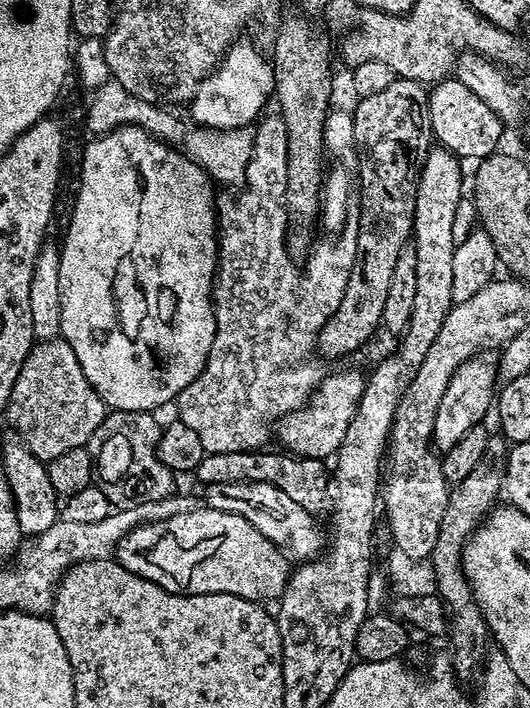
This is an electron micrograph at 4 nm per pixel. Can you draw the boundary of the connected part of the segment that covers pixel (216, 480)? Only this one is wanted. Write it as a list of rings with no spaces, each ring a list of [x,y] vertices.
[[[257,450],[255,452],[209,452],[203,458],[194,473],[195,479],[201,480],[204,486],[221,484],[222,482],[266,482],[270,486],[278,486],[282,494],[288,495],[302,510],[313,514],[327,509],[330,504],[330,468],[324,460],[315,460],[309,456],[297,456],[287,451],[268,452],[269,450]]]

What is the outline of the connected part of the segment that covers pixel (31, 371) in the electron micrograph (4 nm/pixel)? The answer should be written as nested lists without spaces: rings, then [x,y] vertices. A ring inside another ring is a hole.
[[[57,338],[33,343],[26,362],[22,362],[18,382],[14,382],[14,390],[10,390],[6,415],[12,423],[13,430],[20,435],[17,436],[19,443],[30,449],[38,459],[47,462],[58,458],[58,454],[66,454],[66,450],[85,447],[103,422],[106,405],[90,386],[86,374],[82,374],[82,366],[78,366],[78,358],[74,350],[70,350],[65,340]]]

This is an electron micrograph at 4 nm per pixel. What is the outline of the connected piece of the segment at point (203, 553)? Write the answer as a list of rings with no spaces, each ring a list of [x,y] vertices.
[[[207,506],[193,507],[192,511],[174,514],[169,520],[152,520],[148,524],[138,525],[122,537],[114,559],[130,570],[130,574],[138,574],[162,586],[162,590],[176,592],[179,596],[234,594],[257,602],[276,602],[284,593],[290,575],[290,561],[278,546],[270,542],[270,538],[266,538],[266,534],[254,530],[254,526],[250,526],[250,522],[239,514],[226,514]]]

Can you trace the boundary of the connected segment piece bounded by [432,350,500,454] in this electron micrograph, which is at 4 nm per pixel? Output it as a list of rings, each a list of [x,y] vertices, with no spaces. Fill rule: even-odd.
[[[483,350],[462,362],[454,372],[450,384],[442,397],[442,402],[435,411],[432,447],[437,453],[443,454],[450,450],[450,446],[458,446],[462,442],[462,434],[470,434],[470,430],[483,425],[484,415],[493,411],[494,401],[498,396],[498,373],[500,361],[497,353],[492,350]]]

